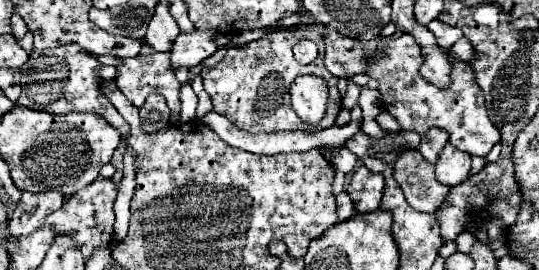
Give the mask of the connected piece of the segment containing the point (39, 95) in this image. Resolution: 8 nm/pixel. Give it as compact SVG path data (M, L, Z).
M77 42L49 48L39 52L31 52L27 64L21 68L21 96L17 104L31 108L31 110L43 110L49 114L69 114L69 112L93 112L103 116L113 128L121 132L121 136L129 134L129 124L117 114L117 110L109 104L105 94L101 94L101 62L97 56L81 50Z

